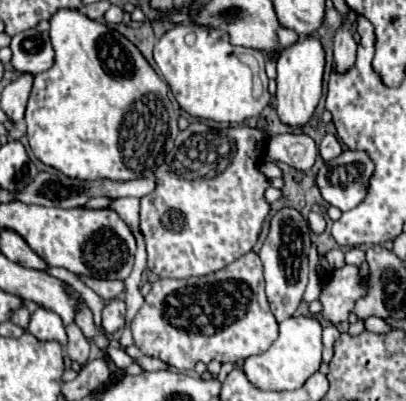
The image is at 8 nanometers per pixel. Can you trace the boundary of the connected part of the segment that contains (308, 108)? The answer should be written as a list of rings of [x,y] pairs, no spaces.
[[[302,36],[292,46],[282,48],[276,62],[278,68],[276,98],[278,98],[278,116],[282,122],[296,128],[296,126],[304,126],[310,120],[322,96],[322,74],[324,74],[325,63],[325,52],[316,36]]]

